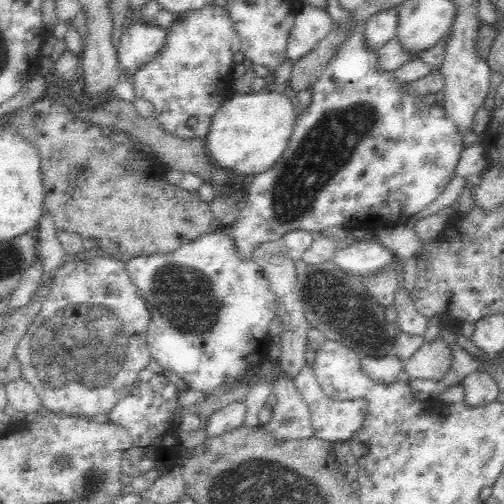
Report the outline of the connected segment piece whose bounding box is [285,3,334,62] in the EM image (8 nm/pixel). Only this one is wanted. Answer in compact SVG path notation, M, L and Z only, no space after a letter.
M305 3L293 23L285 46L285 58L290 62L298 62L306 56L328 35L334 24L326 10Z

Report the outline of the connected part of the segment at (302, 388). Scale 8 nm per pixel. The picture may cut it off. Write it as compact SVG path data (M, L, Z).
M306 364L298 372L294 382L302 398L308 403L309 413L311 414L311 425L313 426L316 438L333 444L336 442L349 442L349 440L356 437L357 430L360 428L368 412L368 399L357 398L338 401L328 398L317 382L314 365Z

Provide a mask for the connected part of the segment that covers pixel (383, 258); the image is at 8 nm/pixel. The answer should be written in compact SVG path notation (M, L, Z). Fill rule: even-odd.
M352 241L344 249L335 252L332 261L346 273L365 277L386 269L395 255L379 241Z

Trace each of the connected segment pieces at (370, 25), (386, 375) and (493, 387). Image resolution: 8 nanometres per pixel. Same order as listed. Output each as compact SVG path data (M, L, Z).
M396 8L378 12L370 16L364 25L364 45L368 50L375 50L379 46L394 40L396 32Z
M395 354L359 357L362 371L374 382L390 384L403 376L403 364Z
M482 368L468 374L461 385L464 386L464 402L472 406L495 401L500 392L493 376Z

